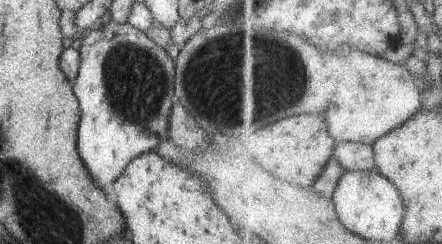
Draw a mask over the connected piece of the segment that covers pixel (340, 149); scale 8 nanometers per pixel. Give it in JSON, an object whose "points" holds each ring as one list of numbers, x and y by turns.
{"points":[[354,141,338,142,335,157,347,171,379,171,373,146]]}

